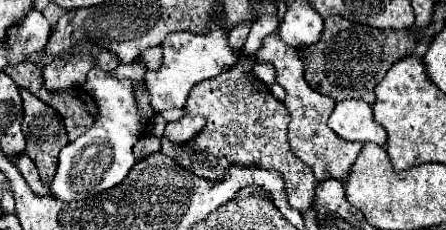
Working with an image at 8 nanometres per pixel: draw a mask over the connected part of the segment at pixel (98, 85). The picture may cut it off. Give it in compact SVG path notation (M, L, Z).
M91 69L83 89L93 95L99 107L99 115L93 127L89 127L81 137L63 147L59 153L59 167L53 183L49 185L51 197L57 201L81 201L85 197L93 197L93 193L111 189L119 185L135 165L131 149L137 143L137 133L141 131L141 117L133 99L133 85L129 81L111 77L107 71Z

